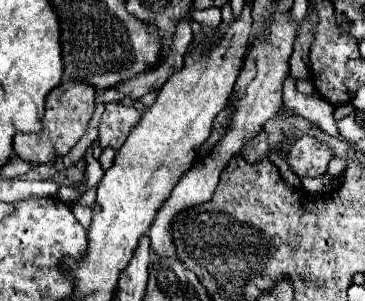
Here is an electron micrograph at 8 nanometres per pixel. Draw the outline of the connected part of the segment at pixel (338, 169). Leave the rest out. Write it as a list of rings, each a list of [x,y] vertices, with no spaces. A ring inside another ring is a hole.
[[[334,156],[334,158],[330,160],[330,164],[328,164],[326,176],[336,178],[336,176],[340,176],[344,170],[346,170],[346,160],[344,160],[344,158],[340,158],[340,156]]]

